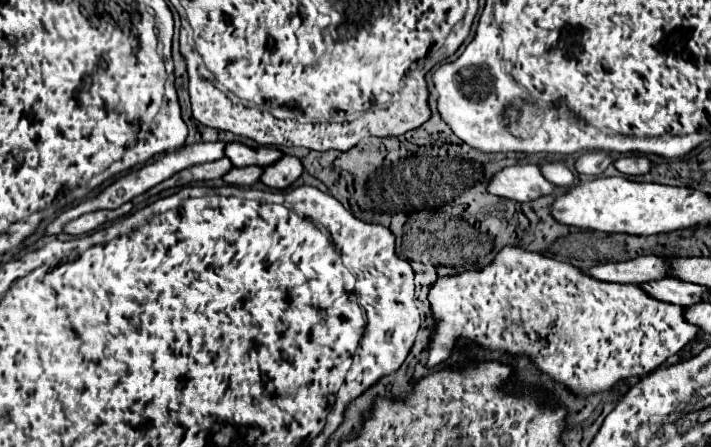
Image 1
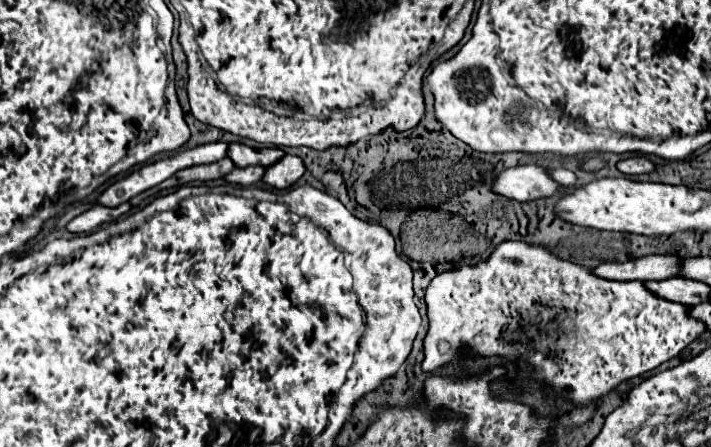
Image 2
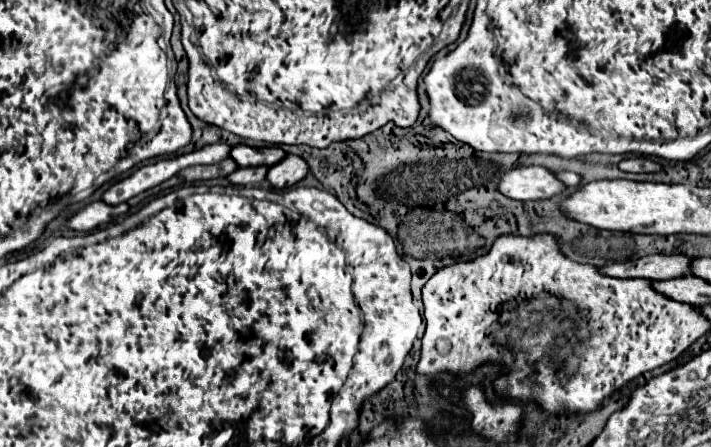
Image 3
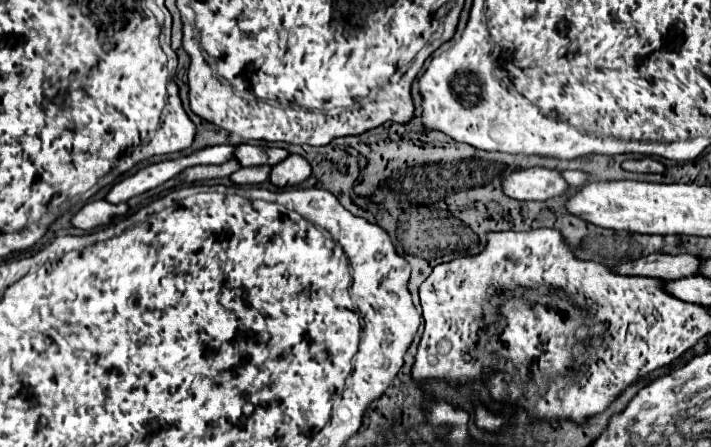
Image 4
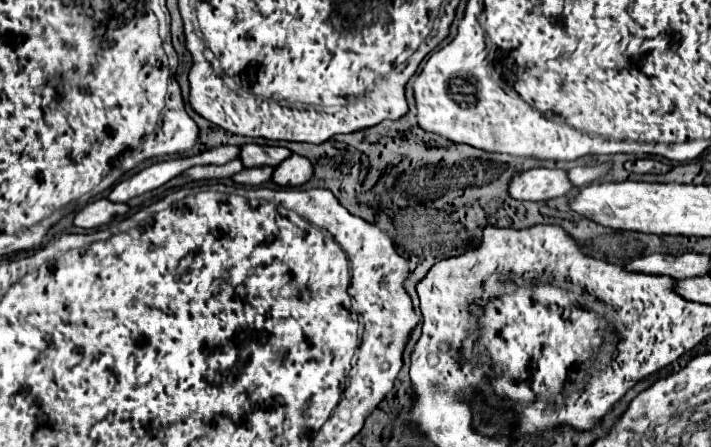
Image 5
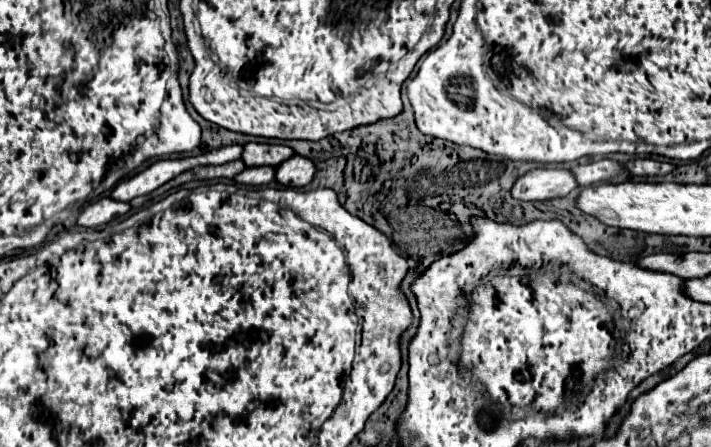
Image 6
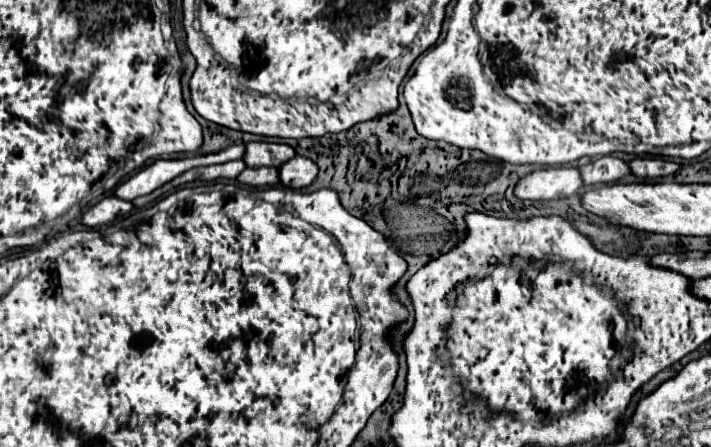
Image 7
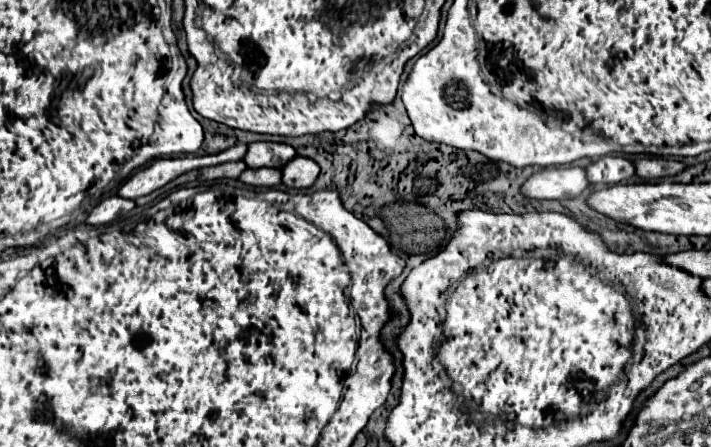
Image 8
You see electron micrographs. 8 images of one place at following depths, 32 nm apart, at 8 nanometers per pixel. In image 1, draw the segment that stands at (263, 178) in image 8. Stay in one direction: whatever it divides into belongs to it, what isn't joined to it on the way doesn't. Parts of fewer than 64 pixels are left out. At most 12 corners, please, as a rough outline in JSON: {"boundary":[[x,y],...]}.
{"boundary":[[260,166],[232,168],[222,176],[230,186],[252,186],[260,180]]}

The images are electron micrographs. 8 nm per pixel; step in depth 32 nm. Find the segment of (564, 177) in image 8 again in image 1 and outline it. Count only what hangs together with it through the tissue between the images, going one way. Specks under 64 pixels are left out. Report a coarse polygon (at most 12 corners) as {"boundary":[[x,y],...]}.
{"boundary":[[516,164],[494,174],[486,190],[530,202],[554,186],[536,164]]}

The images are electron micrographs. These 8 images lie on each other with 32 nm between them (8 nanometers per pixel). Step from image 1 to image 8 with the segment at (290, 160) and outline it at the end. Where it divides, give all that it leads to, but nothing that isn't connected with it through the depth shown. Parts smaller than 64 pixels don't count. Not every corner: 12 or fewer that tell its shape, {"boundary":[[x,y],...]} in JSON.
{"boundary":[[304,156],[282,166],[282,184],[310,188],[320,166]]}

